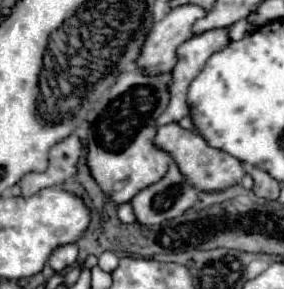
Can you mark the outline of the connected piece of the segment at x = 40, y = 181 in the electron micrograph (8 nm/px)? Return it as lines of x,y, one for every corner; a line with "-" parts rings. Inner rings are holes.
68,136
66,140
58,142
50,150
50,164
48,164
46,172
26,174
18,182
22,188
22,196
32,196
38,190
48,188
48,186
60,186
68,178
72,178
76,174
76,164
82,154
82,148
84,146
80,144
80,140
76,136

